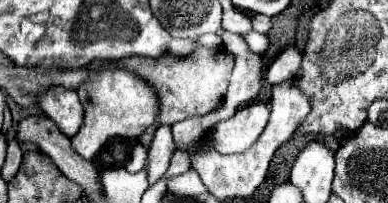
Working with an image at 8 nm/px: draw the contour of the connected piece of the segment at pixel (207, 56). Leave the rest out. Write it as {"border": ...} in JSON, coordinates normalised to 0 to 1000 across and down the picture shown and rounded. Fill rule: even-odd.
{"border":[[[508,227],[492,266],[456,286],[446,266],[425,266],[410,286],[369,286],[343,276],[307,296],[307,315],[369,384],[384,424],[394,424],[410,502],[410,611],[451,611],[497,571],[523,571],[559,532],[559,512],[575,493],[590,414],[590,374],[601,345],[601,276],[570,236],[523,236]]]}

